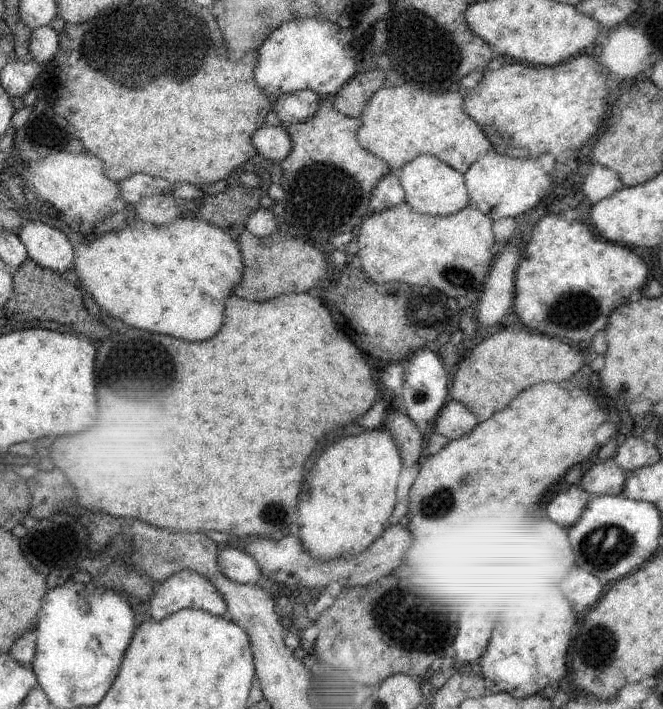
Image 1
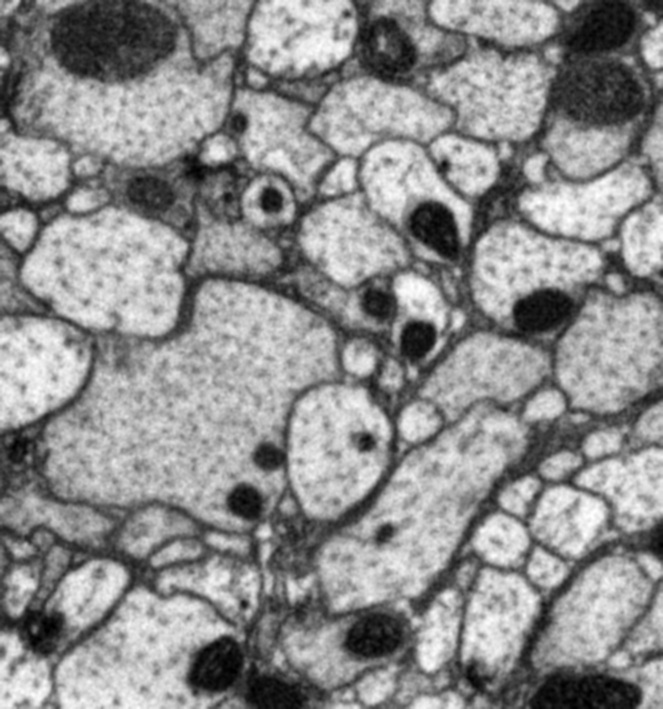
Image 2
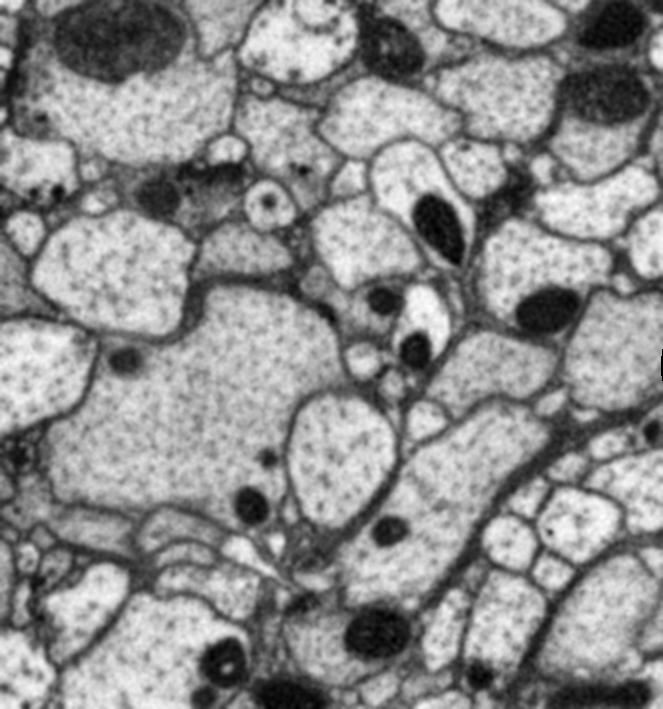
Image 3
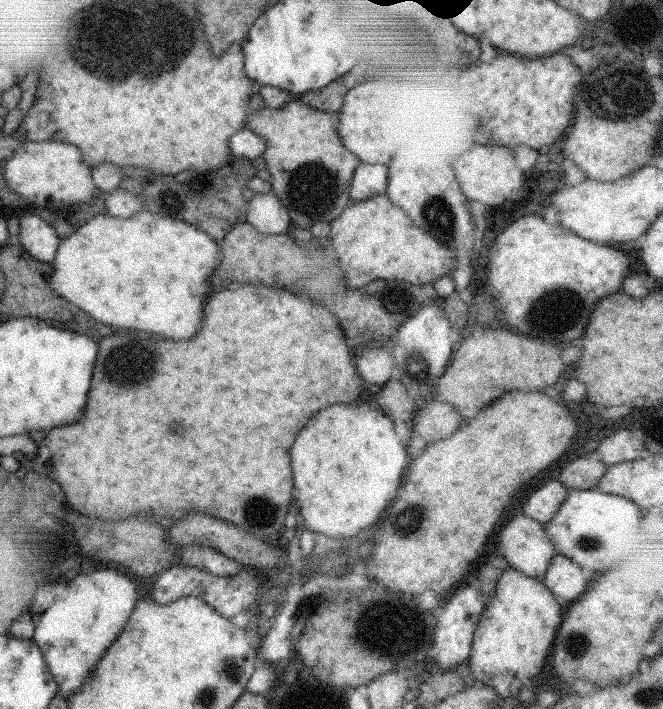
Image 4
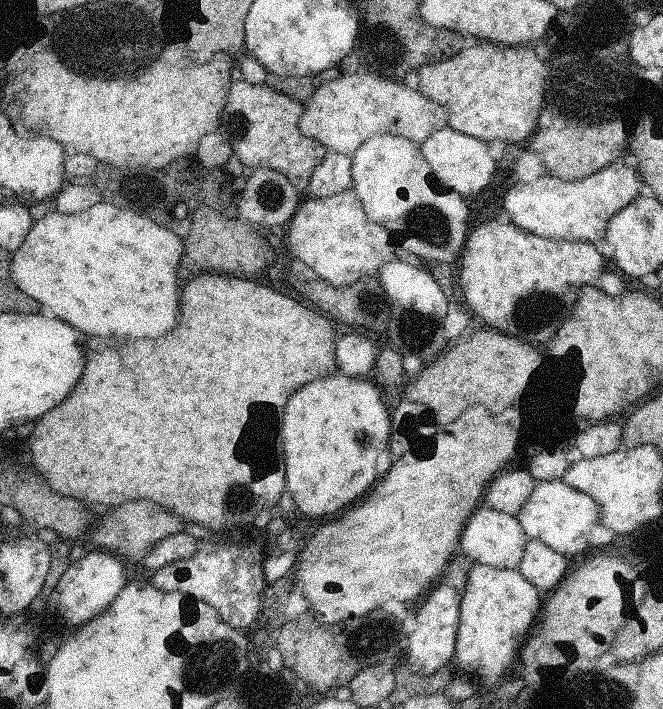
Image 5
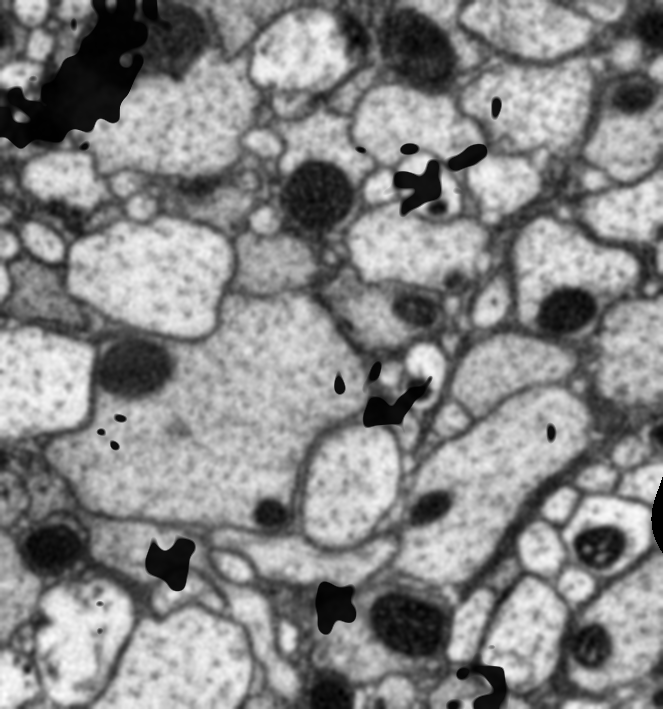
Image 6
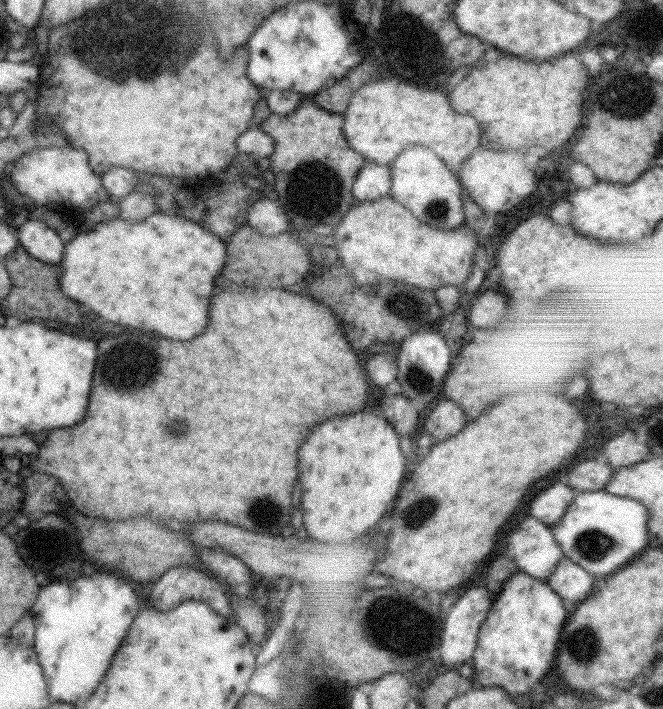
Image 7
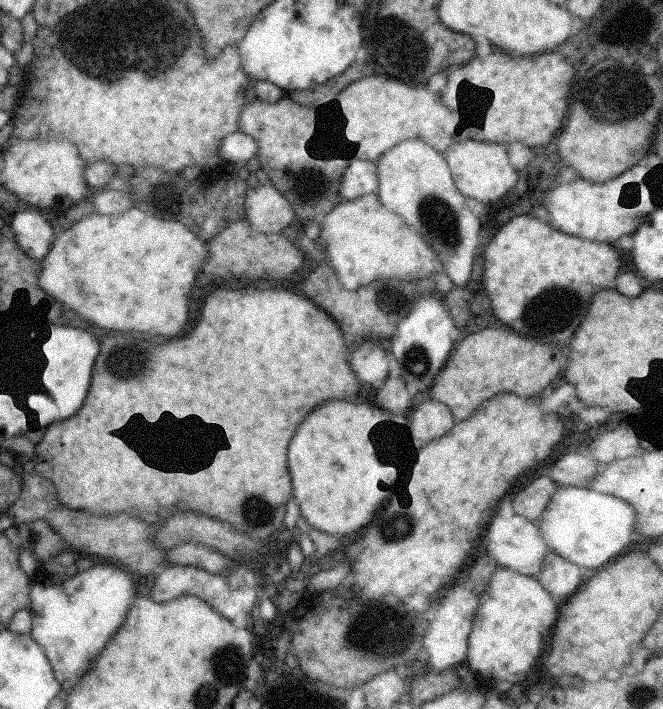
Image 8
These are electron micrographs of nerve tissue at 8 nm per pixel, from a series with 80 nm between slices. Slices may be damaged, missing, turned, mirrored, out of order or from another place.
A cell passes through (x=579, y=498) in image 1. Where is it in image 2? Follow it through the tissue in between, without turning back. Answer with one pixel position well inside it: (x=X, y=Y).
(x=518, y=498)

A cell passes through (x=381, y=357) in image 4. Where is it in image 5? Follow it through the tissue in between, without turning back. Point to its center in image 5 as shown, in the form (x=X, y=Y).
(x=354, y=354)

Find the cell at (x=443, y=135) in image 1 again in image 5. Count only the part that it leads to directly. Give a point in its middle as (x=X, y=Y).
(x=342, y=114)

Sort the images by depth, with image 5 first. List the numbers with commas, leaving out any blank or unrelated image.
5, 2, 3, 8, 4, 7, 6, 1

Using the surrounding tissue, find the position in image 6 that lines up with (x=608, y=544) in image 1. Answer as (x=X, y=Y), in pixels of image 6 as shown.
(x=608, y=544)

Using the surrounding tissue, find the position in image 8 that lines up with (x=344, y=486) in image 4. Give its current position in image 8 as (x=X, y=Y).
(x=344, y=486)

